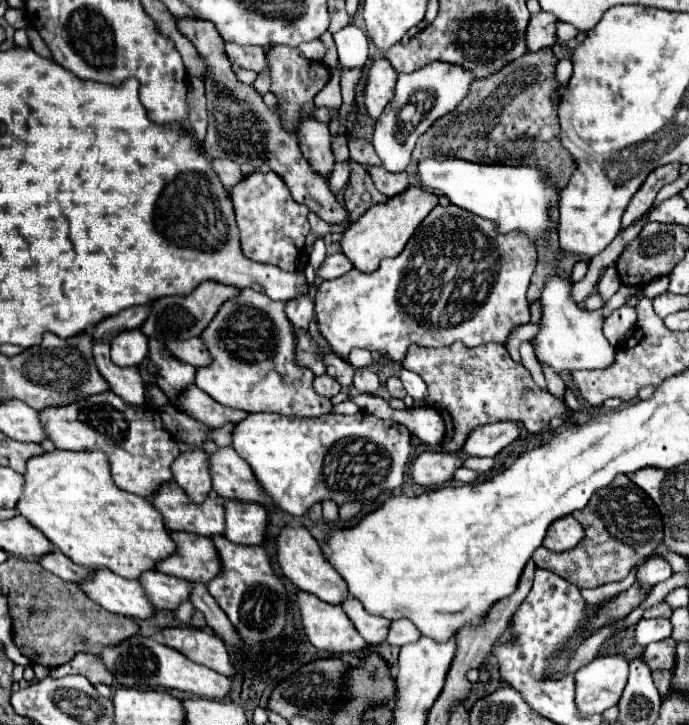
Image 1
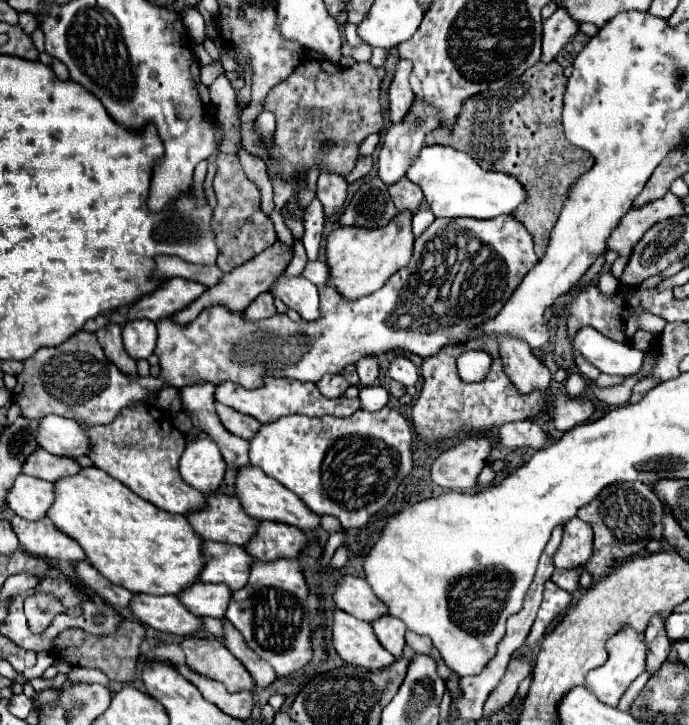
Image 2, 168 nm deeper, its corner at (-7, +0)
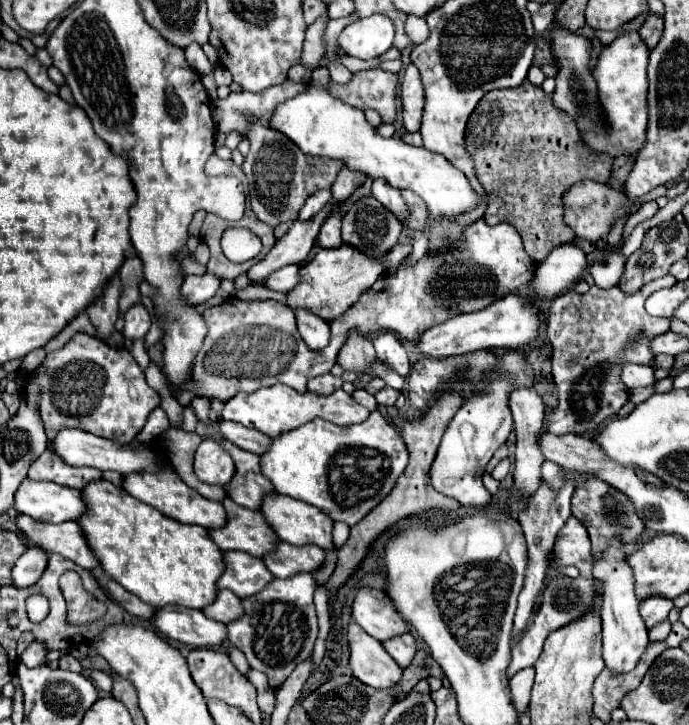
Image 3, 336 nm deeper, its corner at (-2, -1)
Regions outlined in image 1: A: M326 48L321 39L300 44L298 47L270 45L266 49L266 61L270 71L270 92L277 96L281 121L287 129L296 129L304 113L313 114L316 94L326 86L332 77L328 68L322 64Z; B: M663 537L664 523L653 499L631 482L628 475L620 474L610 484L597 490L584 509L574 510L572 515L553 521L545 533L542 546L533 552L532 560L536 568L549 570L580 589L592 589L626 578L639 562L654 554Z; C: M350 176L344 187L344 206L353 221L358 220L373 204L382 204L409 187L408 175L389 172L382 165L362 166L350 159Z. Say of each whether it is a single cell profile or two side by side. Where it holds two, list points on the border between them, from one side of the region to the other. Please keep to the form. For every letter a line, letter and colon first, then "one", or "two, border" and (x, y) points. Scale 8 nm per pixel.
A: two, border (298, 46), (298, 49), (309, 59), (321, 62)
B: two, border (572, 514), (583, 528), (582, 538), (574, 546), (562, 551), (553, 551), (542, 546)
C: two, border (366, 167), (366, 171), (374, 185), (388, 197)

